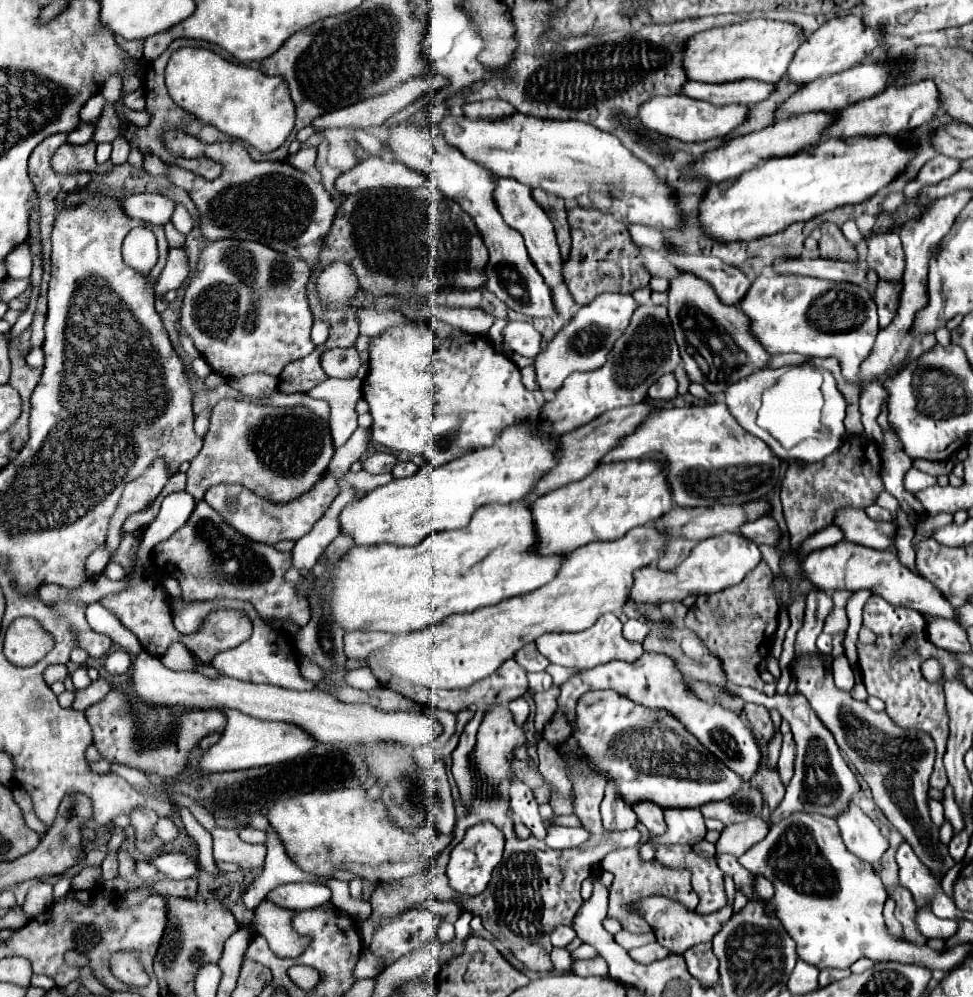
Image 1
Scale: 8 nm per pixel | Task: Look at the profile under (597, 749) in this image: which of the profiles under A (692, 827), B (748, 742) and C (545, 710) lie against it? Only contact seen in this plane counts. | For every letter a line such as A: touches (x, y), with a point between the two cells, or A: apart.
A: touches (682, 808)
B: touches (669, 712)
C: apart

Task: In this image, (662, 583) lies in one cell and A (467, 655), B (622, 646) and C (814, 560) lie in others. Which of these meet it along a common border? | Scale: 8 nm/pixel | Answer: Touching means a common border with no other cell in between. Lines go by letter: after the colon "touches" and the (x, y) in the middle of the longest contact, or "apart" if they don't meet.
A: touches (632, 578)
B: apart
C: apart

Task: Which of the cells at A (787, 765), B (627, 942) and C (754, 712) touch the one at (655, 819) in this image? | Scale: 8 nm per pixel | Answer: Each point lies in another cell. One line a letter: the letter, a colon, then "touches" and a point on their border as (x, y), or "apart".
A: apart
B: apart
C: apart

